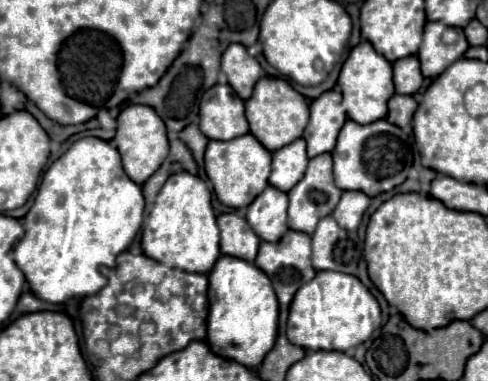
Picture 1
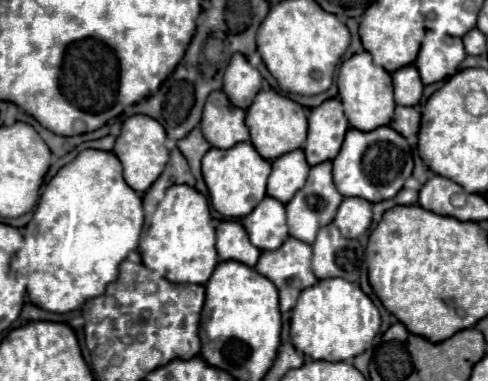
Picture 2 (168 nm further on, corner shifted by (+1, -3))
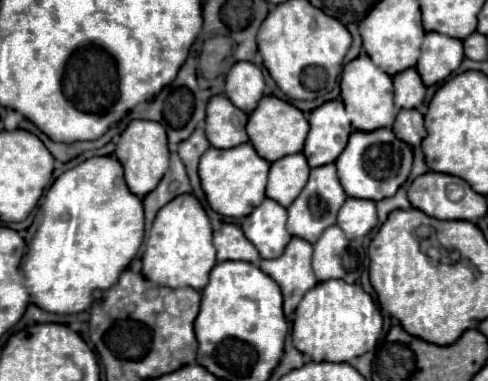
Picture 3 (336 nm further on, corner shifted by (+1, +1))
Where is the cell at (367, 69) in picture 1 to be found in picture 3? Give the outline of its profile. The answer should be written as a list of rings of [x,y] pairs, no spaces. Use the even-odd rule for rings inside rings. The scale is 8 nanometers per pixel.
[[[361,54],[359,58],[345,64],[341,74],[341,100],[345,104],[345,110],[351,118],[351,124],[355,130],[361,132],[373,132],[377,128],[391,128],[395,122],[395,106],[393,106],[393,82],[391,76],[379,70],[367,54]]]

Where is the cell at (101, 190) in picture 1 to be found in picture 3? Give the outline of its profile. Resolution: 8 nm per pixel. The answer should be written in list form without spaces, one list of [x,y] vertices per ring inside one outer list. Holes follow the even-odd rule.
[[[95,156],[95,158],[89,158],[89,160],[81,162],[79,166],[71,168],[71,170],[63,172],[53,182],[53,186],[49,188],[49,192],[45,194],[45,200],[39,206],[39,212],[37,212],[35,222],[28,229],[21,231],[15,230],[15,232],[19,232],[19,236],[25,242],[25,252],[21,256],[19,272],[23,276],[23,284],[25,284],[27,292],[29,292],[29,304],[27,304],[27,307],[30,304],[37,304],[39,308],[43,308],[47,312],[53,312],[53,314],[79,314],[79,312],[85,312],[85,310],[89,310],[93,306],[93,302],[97,300],[95,298],[97,292],[105,292],[105,290],[109,290],[117,282],[119,274],[129,266],[129,262],[139,252],[139,246],[143,242],[143,203],[139,198],[135,198],[135,194],[131,194],[127,190],[127,184],[123,182],[123,166],[119,166],[119,162],[115,158],[111,158],[111,156]]]

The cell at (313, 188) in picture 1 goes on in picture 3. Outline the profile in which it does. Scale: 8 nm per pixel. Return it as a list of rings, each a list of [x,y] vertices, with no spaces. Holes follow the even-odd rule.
[[[327,164],[327,166],[313,168],[307,186],[305,186],[303,192],[297,196],[297,200],[287,208],[287,212],[289,212],[289,222],[287,222],[289,232],[291,232],[293,236],[297,236],[297,238],[303,238],[303,240],[315,244],[315,242],[319,240],[321,232],[323,232],[325,228],[329,228],[329,226],[335,224],[337,212],[339,212],[339,208],[343,206],[345,200],[347,200],[347,194],[345,194],[345,190],[343,190],[341,184],[339,184],[335,164]]]

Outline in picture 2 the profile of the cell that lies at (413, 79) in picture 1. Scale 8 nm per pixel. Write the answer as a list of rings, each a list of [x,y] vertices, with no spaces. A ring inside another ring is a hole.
[[[413,64],[403,66],[393,72],[393,86],[395,86],[395,102],[401,106],[415,106],[423,94],[423,82],[419,72]]]

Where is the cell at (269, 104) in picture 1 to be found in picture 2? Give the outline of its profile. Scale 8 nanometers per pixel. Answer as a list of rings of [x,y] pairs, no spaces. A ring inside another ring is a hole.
[[[261,90],[255,96],[255,102],[247,110],[247,128],[251,132],[251,144],[259,150],[259,154],[267,160],[275,160],[285,152],[297,150],[303,146],[307,136],[307,112],[301,104],[293,102],[287,96],[281,96],[275,90]]]

